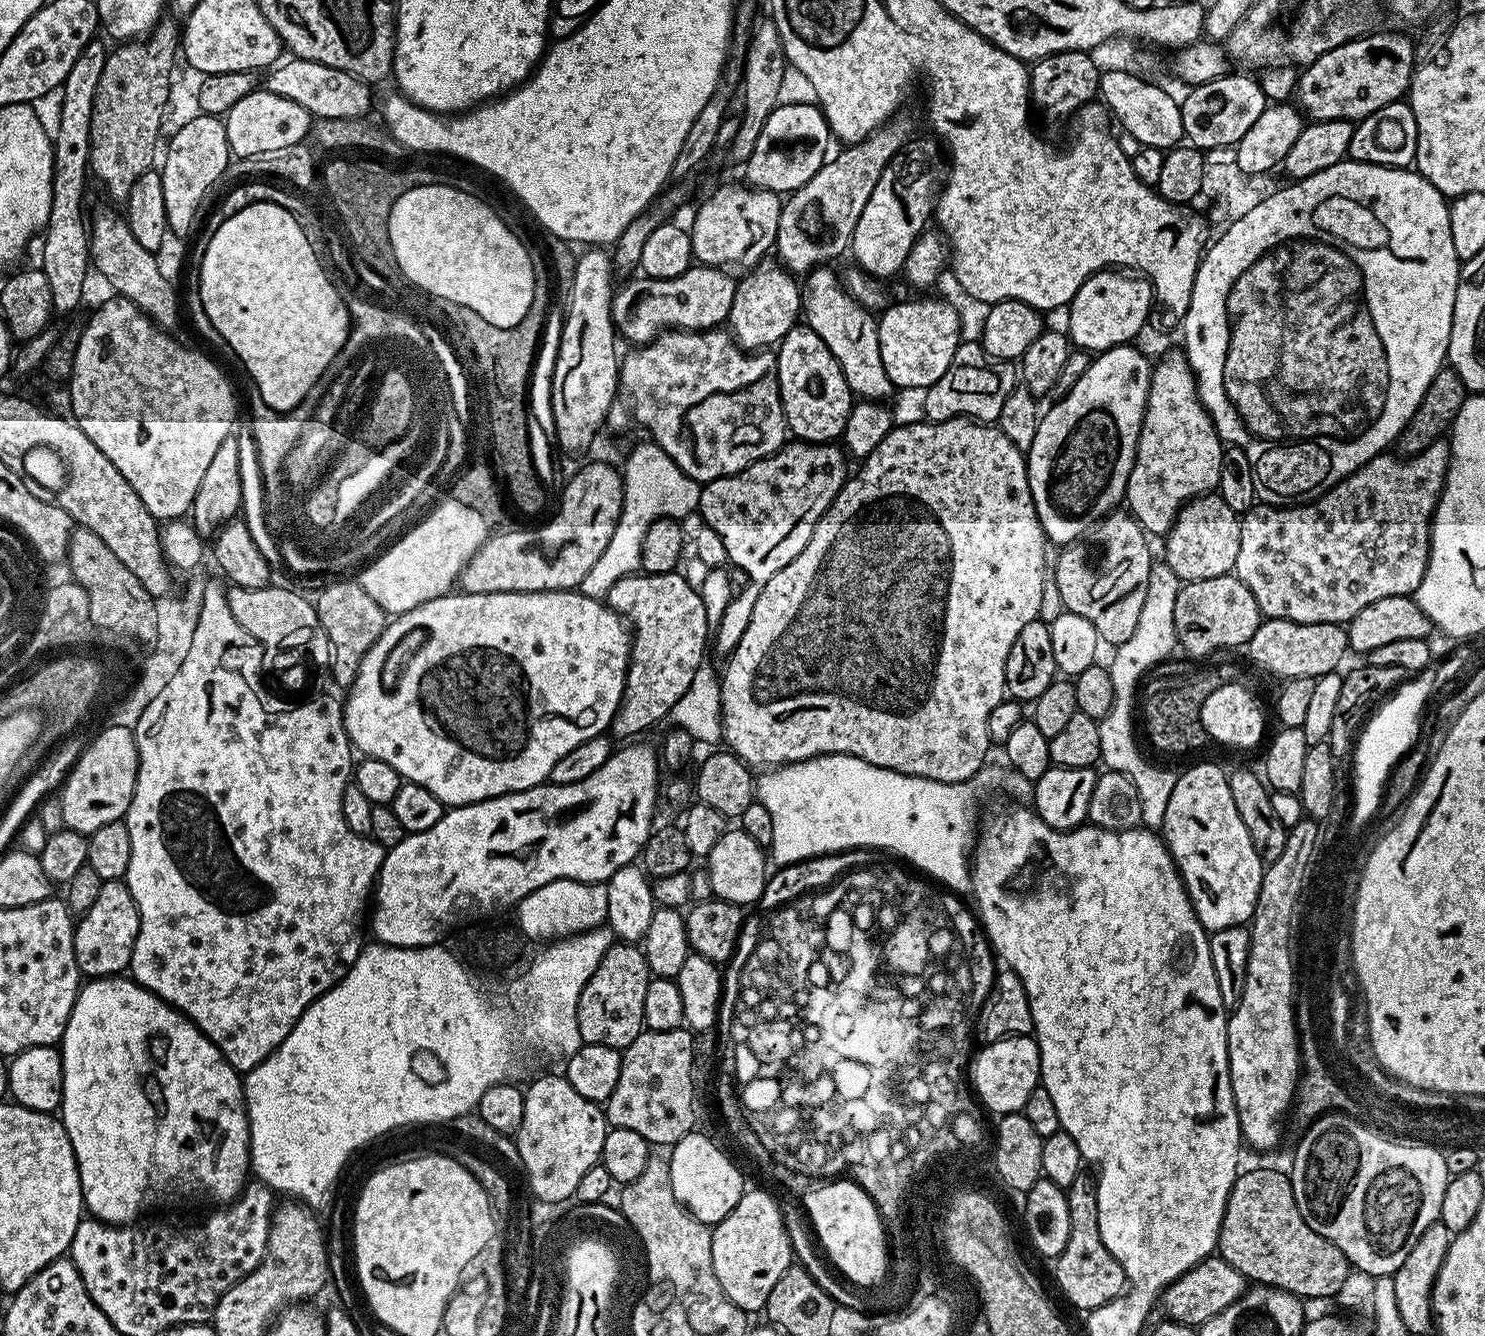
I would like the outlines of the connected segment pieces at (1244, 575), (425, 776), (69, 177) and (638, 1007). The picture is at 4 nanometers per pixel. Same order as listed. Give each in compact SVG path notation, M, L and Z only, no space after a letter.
M1447 439L1434 442L1434 446L1426 446L1416 456L1407 458L1399 454L1381 454L1366 462L1358 470L1354 470L1346 479L1330 488L1326 494L1322 494L1317 500L1311 500L1308 504L1295 506L1277 506L1257 502L1243 513L1240 522L1240 537L1238 538L1238 558L1234 574L1254 594L1254 602L1258 602L1258 610L1261 617L1269 620L1289 620L1299 624L1342 624L1347 625L1349 620L1360 611L1366 610L1373 602L1379 602L1381 598L1391 596L1412 596L1422 582L1422 578L1428 569L1428 555L1432 545L1432 516L1436 513L1436 507L1440 501L1440 495L1444 489L1444 480L1448 476L1448 467L1452 461L1452 449Z
M460 590L455 594L439 596L430 602L422 602L418 606L414 606L414 610L399 613L395 618L389 619L387 623L385 623L383 634L378 638L378 642L374 642L374 646L370 646L370 650L362 658L362 662L358 666L358 674L354 678L351 688L347 689L346 696L348 696L348 701L345 699L342 704L344 710L344 729L346 730L349 740L352 741L353 749L355 749L357 753L364 752L360 754L363 754L367 758L378 758L382 762L394 766L394 770L398 770L401 781L409 784L417 784L418 786L426 786L426 790L430 790L430 794L434 794L434 798L438 798L446 806L460 808L464 804L477 804L478 802L489 800L495 796L505 796L511 792L530 790L531 788L536 788L538 785L545 783L545 781L551 777L554 766L558 762L558 758L566 758L566 754L570 754L570 750L574 750L574 746L582 746L582 742L586 742L590 738L594 738L595 736L609 731L612 719L618 710L620 699L624 693L624 683L626 682L626 674L628 673L628 659L631 653L632 637L630 635L630 628L622 619L621 613L612 611L607 603L601 602L597 597L583 596L579 590L498 593L470 593Z
M92 39L78 56L77 61L74 62L74 66L71 66L69 76L66 77L62 85L62 93L64 92L64 97L62 97L60 100L60 117L58 117L56 120L56 132L54 128L54 135L52 136L52 157L54 158L54 166L52 167L52 198L50 200L50 218L48 219L47 226L42 236L42 241L44 240L44 244L42 246L42 261L40 261L40 267L42 268L43 273L46 274L46 280L50 285L52 308L57 315L68 314L79 306L84 296L84 286L86 284L88 272L90 273L91 258L89 247L89 229L86 216L84 220L84 187L87 186L88 180L90 184L90 165L88 162L88 155L92 149L92 139L90 138L90 118L92 117L92 111L94 110L94 98L96 97L96 91L98 90L98 78L102 78L102 66L106 66L106 58L109 54L109 49L107 47L103 48L99 42L99 39Z
M632 942L613 943L612 948L606 950L602 962L598 962L598 970L594 970L594 974L590 974L590 982L586 982L586 986L578 998L576 1017L581 1041L585 1044L608 1046L619 1050L630 1046L630 1042L634 1042L634 1038L638 1038L638 1034L645 1031L642 1009L649 979L648 963L643 951Z

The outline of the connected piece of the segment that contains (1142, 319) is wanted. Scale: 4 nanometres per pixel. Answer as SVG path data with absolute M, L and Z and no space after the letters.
M1124 270L1095 272L1093 276L1086 278L1086 282L1082 282L1078 294L1074 294L1072 303L1067 305L1068 328L1066 327L1066 335L1077 349L1089 354L1099 354L1111 348L1117 348L1120 344L1132 344L1135 336L1143 330L1144 323L1146 325L1149 323L1153 308L1152 283L1143 275L1129 274Z

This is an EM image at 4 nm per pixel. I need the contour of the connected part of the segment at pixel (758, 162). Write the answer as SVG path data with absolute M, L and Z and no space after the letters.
M782 102L767 116L754 152L745 161L745 183L777 194L791 194L806 185L827 161L831 132L819 105L809 102Z

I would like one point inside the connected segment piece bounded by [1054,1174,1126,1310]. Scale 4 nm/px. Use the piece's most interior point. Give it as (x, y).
(1088, 1276)

